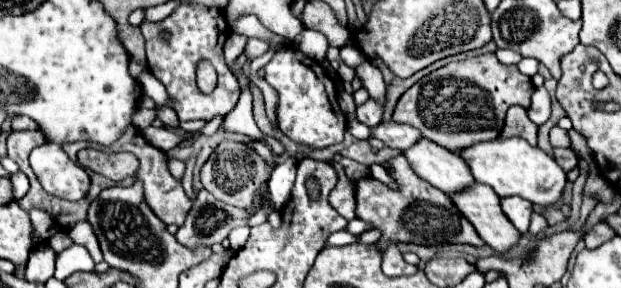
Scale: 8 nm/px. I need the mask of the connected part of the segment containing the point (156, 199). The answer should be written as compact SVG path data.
M128 128L124 132L124 136L106 152L132 152L138 160L140 160L140 170L138 170L138 176L140 180L144 182L144 200L146 204L152 208L152 212L168 226L168 224L176 224L176 226L182 226L184 224L184 218L188 216L190 208L192 208L192 200L186 196L182 184L178 180L174 180L174 176L170 174L168 170L168 158L166 158L166 152L154 148L138 128Z

